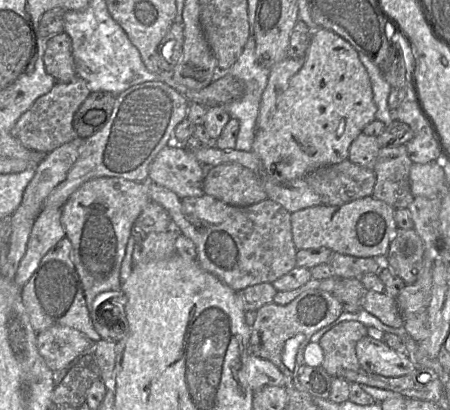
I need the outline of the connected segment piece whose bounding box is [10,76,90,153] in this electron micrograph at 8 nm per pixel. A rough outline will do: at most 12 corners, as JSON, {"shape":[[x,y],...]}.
{"shape":[[79,76],[56,82],[11,135],[50,153],[76,137],[73,116],[90,90]]}

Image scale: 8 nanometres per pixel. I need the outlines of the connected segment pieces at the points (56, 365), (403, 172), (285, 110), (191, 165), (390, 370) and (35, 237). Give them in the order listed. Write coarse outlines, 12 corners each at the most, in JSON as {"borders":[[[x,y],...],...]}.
{"borders":[[[63,325],[37,333],[38,352],[53,372],[96,342]],[[405,144],[381,147],[371,196],[394,209],[414,199]],[[312,31],[251,152],[291,181],[348,159],[377,111],[348,41]],[[177,143],[148,178],[180,197],[203,196],[205,166]],[[369,335],[357,342],[364,371],[402,377],[417,369],[397,353]],[[43,207],[13,279],[26,285],[66,236],[62,208]]]}

